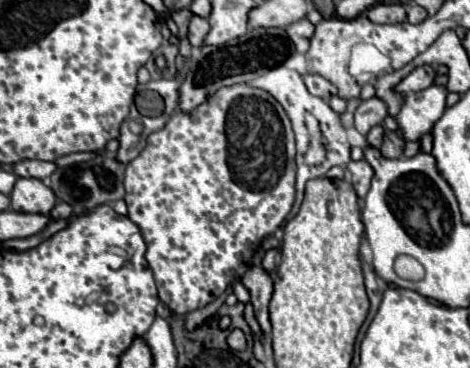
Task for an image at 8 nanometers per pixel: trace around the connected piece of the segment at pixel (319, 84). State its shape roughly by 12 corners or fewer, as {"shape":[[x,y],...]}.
{"shape":[[305,75],[309,93],[325,99],[337,95],[331,85],[321,75]]}

